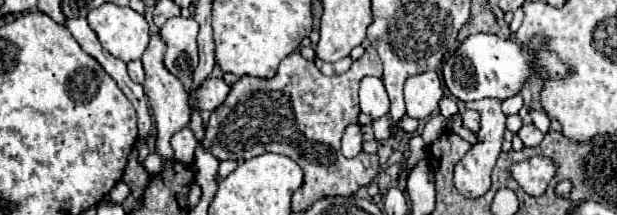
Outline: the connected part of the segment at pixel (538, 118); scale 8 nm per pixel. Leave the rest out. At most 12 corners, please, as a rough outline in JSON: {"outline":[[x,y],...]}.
{"outline":[[531,109],[533,125],[547,133],[549,117],[543,111]]}

